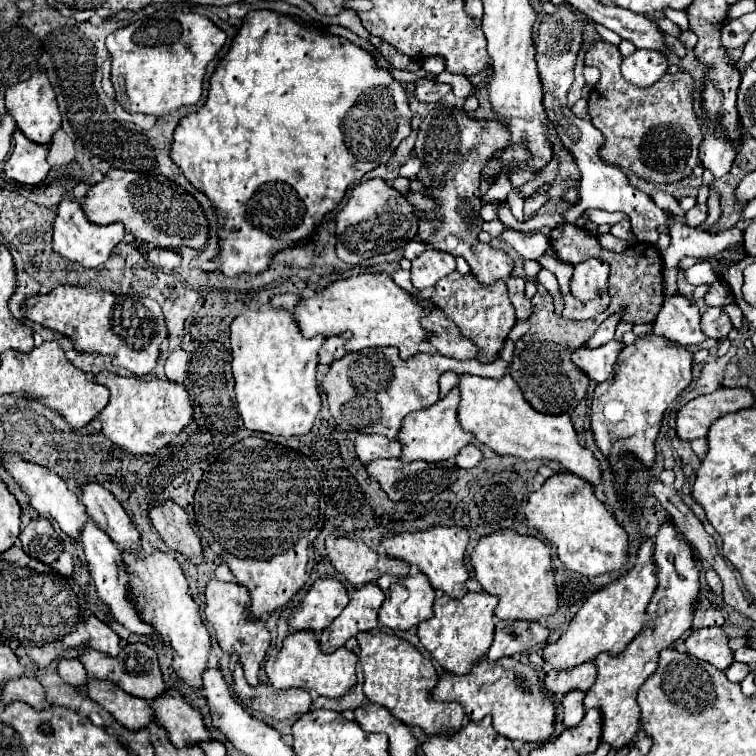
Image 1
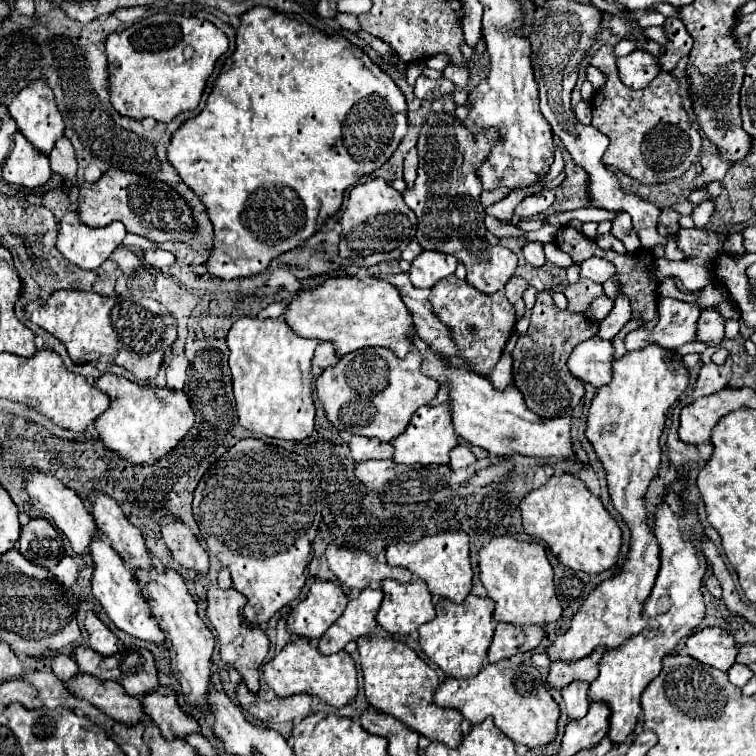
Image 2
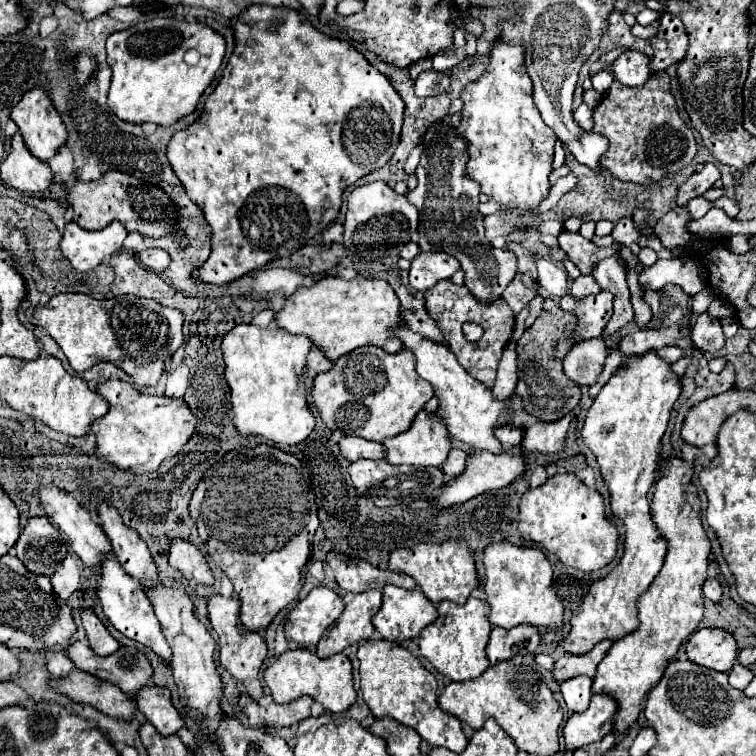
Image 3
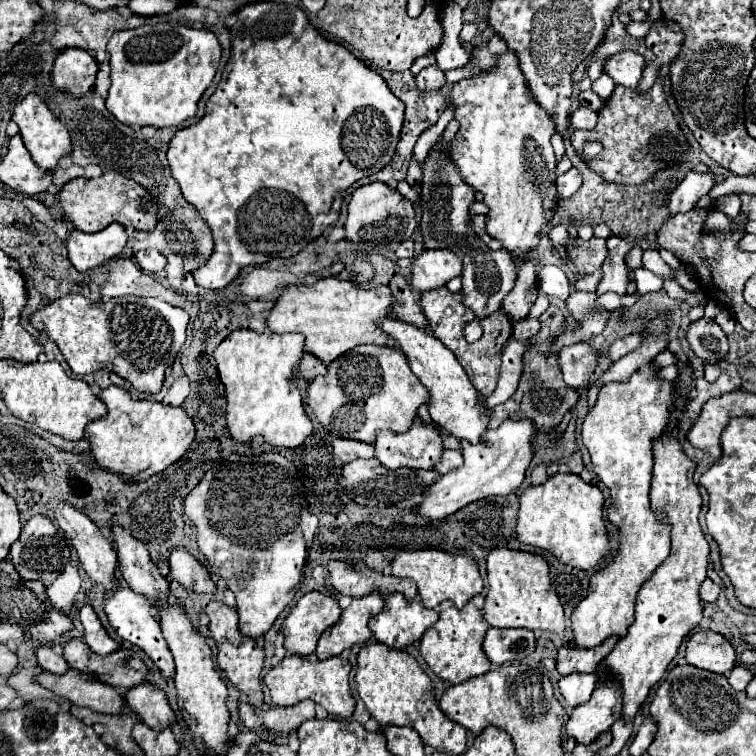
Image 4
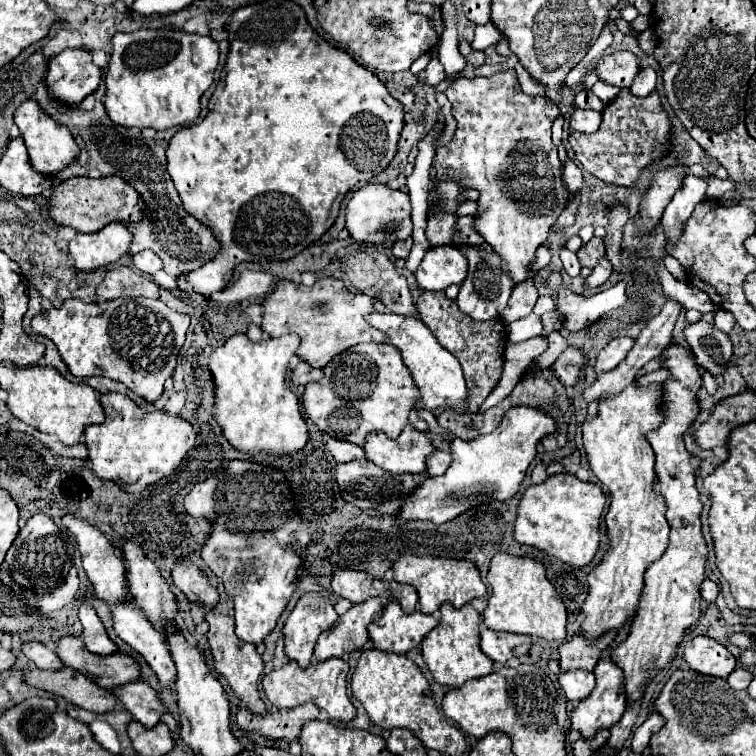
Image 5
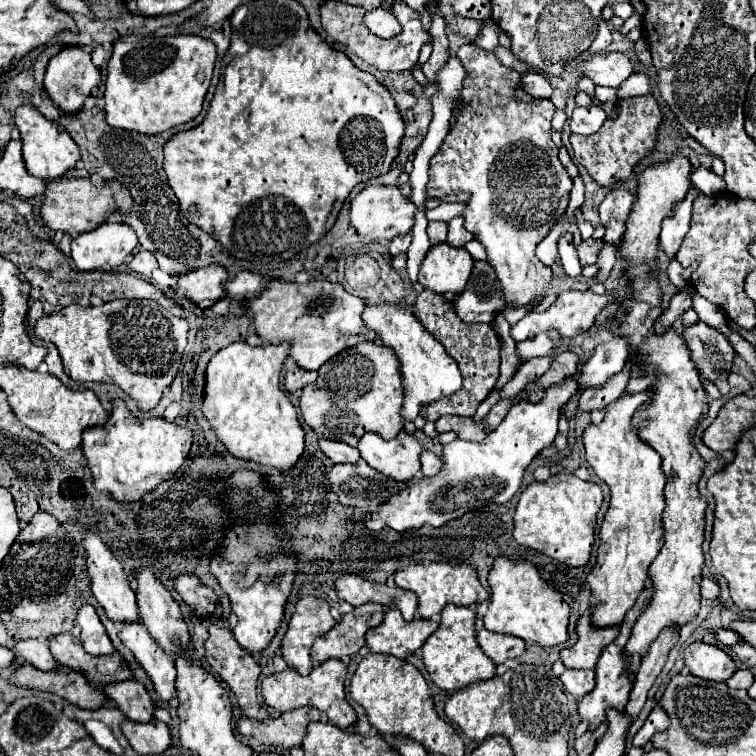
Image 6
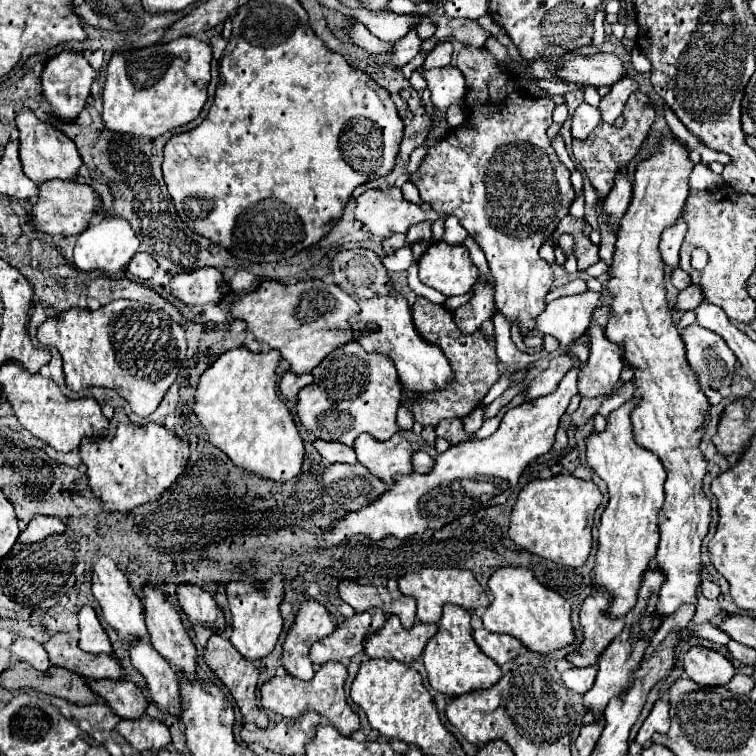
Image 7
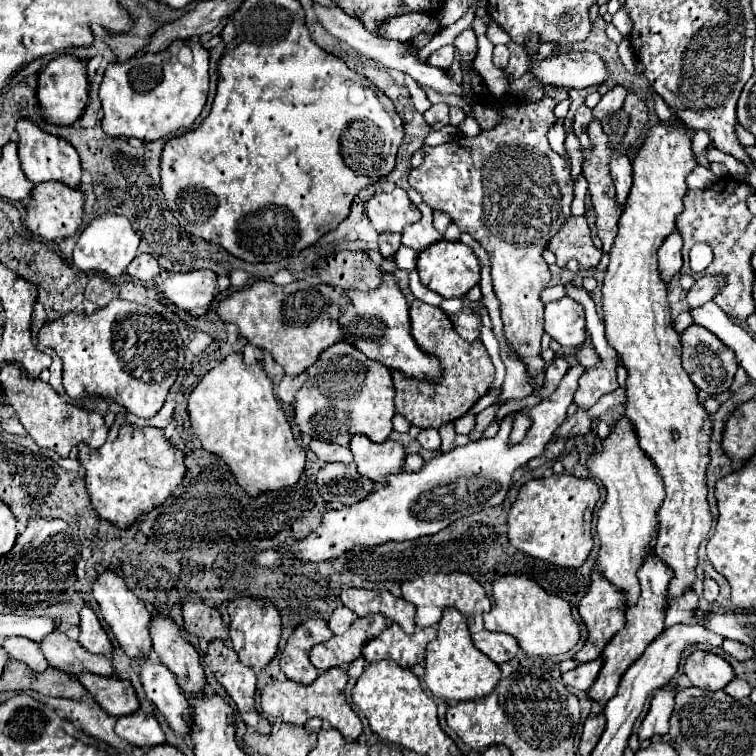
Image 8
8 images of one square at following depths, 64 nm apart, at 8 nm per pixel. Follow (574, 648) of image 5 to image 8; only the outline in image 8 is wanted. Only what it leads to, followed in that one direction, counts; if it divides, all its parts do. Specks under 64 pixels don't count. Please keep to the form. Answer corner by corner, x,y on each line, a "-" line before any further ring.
594,572
594,574
592,574
590,590
588,590
588,594
580,600
580,606
578,606
580,616
582,616
584,624
586,624
586,628
588,628
588,640
586,640
584,648
574,656
576,662
584,664
584,662
596,660
596,658
602,654
604,646
624,628
624,612
620,612
620,604
624,604
624,598
620,596
618,588
612,588
612,584
608,584
598,572

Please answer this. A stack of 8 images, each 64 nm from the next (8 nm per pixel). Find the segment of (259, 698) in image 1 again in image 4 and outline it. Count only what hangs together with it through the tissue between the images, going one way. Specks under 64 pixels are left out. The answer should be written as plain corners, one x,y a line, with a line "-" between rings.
304,700
296,706
280,708
274,706
270,710
260,710
252,708
246,702
240,702
240,720
244,722
246,728
258,732
258,730
272,730
280,734
288,734
290,730
296,730
304,720
314,718
314,702

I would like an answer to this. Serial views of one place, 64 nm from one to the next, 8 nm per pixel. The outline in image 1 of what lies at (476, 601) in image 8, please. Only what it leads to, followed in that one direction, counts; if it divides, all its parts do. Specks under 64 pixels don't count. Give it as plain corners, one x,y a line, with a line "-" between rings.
432,526
420,532
402,532
402,534
386,534
382,538
382,548
392,558
402,558
410,566
424,572
430,584
436,590
442,590
450,598
462,598
466,594
464,582
468,580
468,570
464,566
464,552
468,544
468,532
456,526

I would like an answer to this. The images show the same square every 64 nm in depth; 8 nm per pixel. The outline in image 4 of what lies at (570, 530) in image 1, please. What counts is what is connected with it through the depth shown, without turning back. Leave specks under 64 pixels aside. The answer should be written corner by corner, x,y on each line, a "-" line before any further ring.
558,472
540,486
530,486
520,496
516,536
524,544
552,552
564,564
592,570
610,554
610,536
604,524
604,496
598,486
586,484
578,474

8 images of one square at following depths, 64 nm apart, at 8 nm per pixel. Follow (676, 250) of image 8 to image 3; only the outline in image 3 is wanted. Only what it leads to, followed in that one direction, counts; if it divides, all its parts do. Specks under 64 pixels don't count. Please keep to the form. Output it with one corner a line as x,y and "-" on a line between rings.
706,162
706,164
704,164
704,170
700,170
698,174
692,174
692,176
688,178
688,182
680,186
680,190
678,190
678,194
676,194
676,204
678,204
678,206
686,206
686,202
688,202
690,198
696,198
696,196
704,194
708,188
712,188
712,184
714,184
718,178
720,178
718,166
712,164
712,162

